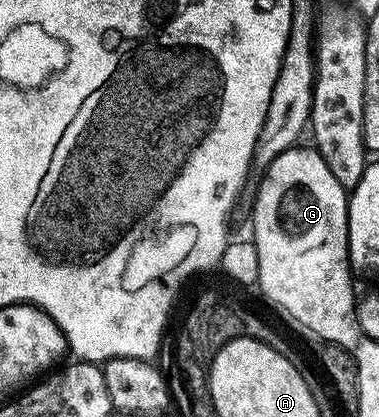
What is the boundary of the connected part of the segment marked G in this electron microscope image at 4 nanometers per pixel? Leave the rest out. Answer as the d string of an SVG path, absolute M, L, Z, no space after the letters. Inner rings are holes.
M316 147L288 148L271 166L264 169L257 197L253 200L253 236L251 242L259 256L257 284L273 304L278 304L297 324L314 332L317 340L354 346L363 340L357 321L357 300L353 296L354 273L349 263L349 202L347 190L335 182L335 174L327 170L327 162Z

